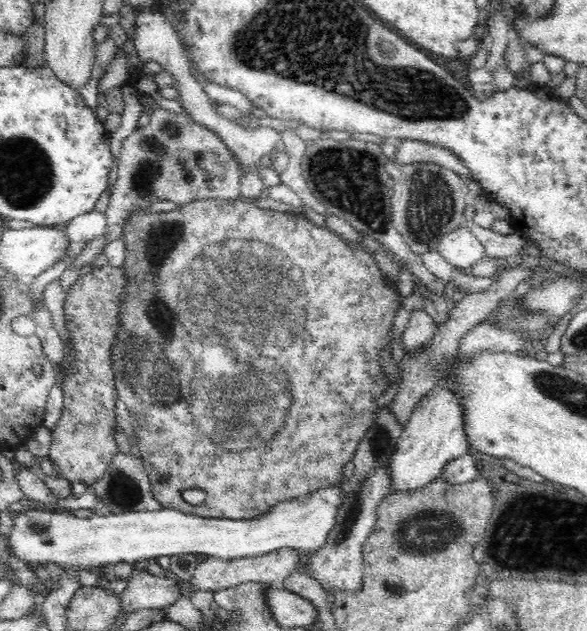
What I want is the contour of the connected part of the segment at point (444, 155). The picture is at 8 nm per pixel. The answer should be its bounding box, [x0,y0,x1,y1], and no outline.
[392,139,472,179]

